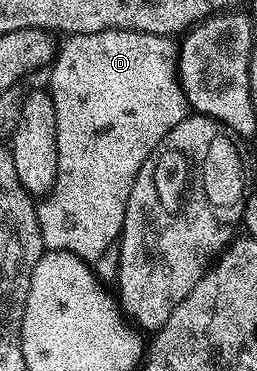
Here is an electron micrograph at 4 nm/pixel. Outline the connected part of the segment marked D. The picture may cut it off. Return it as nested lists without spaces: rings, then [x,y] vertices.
[[[107,29],[97,33],[73,33],[67,38],[65,45],[59,46],[58,52],[50,66],[52,72],[52,89],[50,96],[56,112],[56,130],[58,131],[58,175],[52,192],[36,205],[36,218],[40,224],[40,234],[44,240],[45,250],[61,249],[66,253],[72,253],[86,262],[96,263],[96,260],[115,246],[120,240],[120,232],[124,226],[126,215],[126,203],[130,199],[130,191],[134,187],[134,179],[146,163],[148,156],[162,143],[162,139],[182,119],[189,116],[188,101],[184,98],[184,92],[180,86],[178,76],[178,45],[172,37],[159,37],[153,33],[135,33],[129,29]]]

